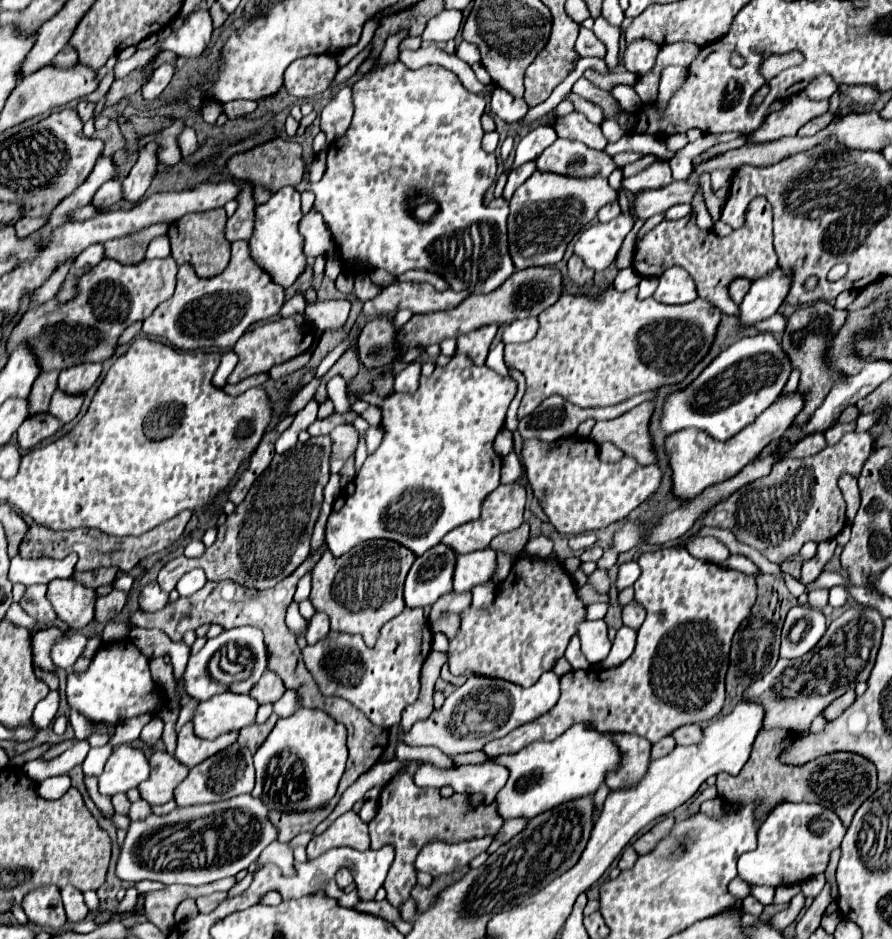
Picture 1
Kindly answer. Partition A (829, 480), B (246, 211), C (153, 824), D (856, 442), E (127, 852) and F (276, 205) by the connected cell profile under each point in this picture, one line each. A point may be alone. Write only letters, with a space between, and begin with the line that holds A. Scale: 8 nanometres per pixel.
A D
B
C E
F

